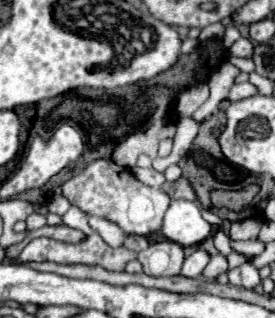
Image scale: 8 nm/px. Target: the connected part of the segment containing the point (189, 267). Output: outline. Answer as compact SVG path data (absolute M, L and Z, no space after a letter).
M196 250L192 256L188 256L184 260L184 266L182 266L180 274L186 276L186 278L198 278L198 276L202 276L202 270L206 268L208 260L210 260L210 256L206 252Z

